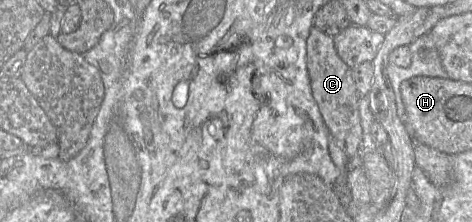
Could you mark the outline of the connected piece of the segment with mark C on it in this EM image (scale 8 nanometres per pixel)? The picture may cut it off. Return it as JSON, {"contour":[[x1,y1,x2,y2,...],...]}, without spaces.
{"contour":[[312,27,306,42,306,62,311,92,331,137,345,153,348,161,358,156,363,130,359,113,359,92,353,71,338,55,333,37]]}

